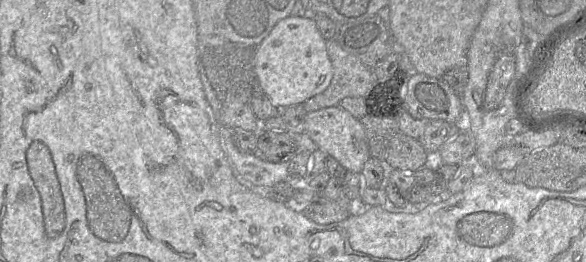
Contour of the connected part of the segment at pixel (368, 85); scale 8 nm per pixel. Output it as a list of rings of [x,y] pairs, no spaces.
[[[335,39],[326,40],[326,50],[332,65],[333,77],[325,91],[303,103],[307,113],[338,106],[348,97],[365,98],[375,84],[373,70],[345,51]]]

